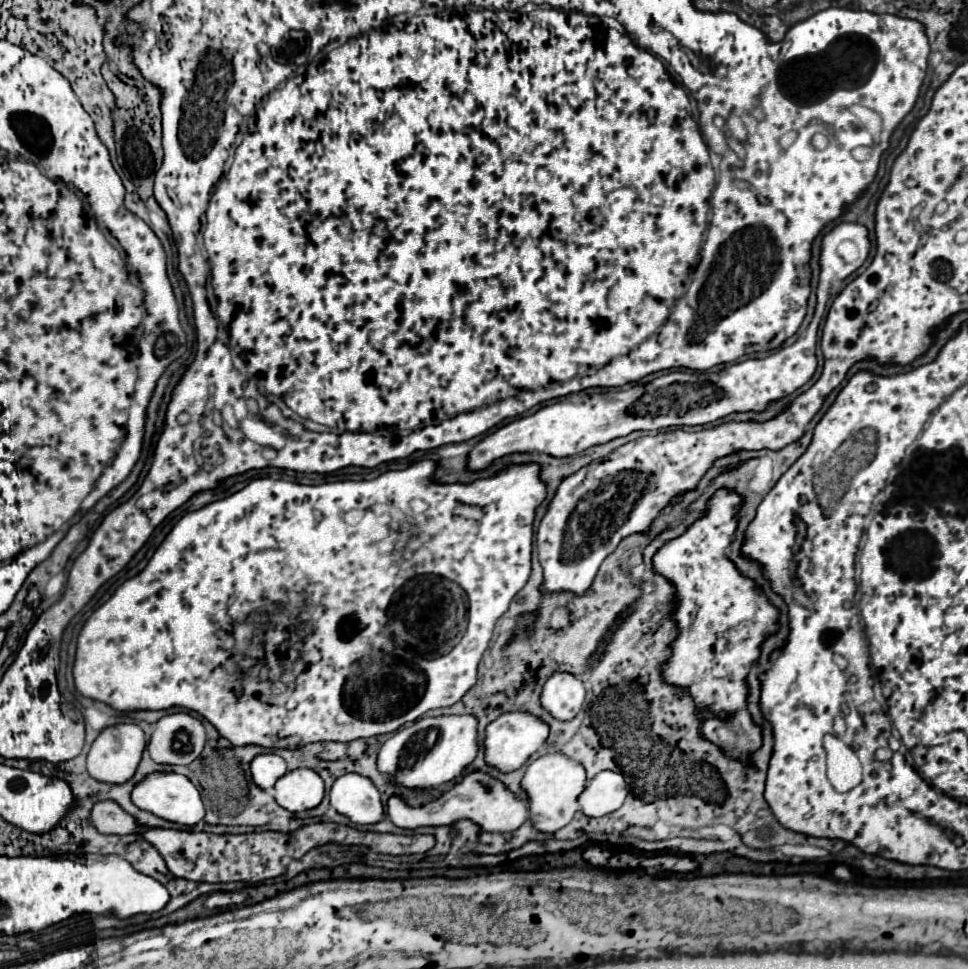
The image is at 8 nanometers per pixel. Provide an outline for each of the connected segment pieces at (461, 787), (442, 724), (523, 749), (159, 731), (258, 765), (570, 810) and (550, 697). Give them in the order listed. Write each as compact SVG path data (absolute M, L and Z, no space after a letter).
M469 773L463 777L461 783L457 783L451 791L443 793L439 799L431 801L423 807L409 807L399 797L389 799L387 817L401 829L417 829L417 827L441 827L441 825L453 825L457 821L469 819L477 823L483 831L489 833L511 833L519 829L527 821L527 805L519 801L503 783L493 779L485 773Z
M471 715L423 717L413 725L399 729L387 739L377 757L379 773L399 787L407 789L437 789L453 781L477 755L477 719Z
M515 711L515 713L503 713L499 719L487 725L485 729L485 763L495 767L499 773L511 773L519 769L547 739L549 727L547 723L539 721L531 713Z
M189 713L165 715L155 723L149 739L149 753L161 765L189 765L205 747L205 727Z
M265 753L265 755L257 755L253 759L251 765L251 775L253 775L253 783L259 789L273 789L277 779L281 779L287 773L287 765L283 761L283 757L273 755L273 753Z
M561 753L555 755L543 755L535 759L521 781L521 787L529 795L529 821L531 825L541 831L541 833L555 833L557 829L565 827L573 815L579 811L577 809L577 797L581 795L581 789L585 789L587 779L585 779L585 769L581 763L567 759Z
M555 673L541 691L541 707L559 721L573 719L583 705L585 685L571 673Z

